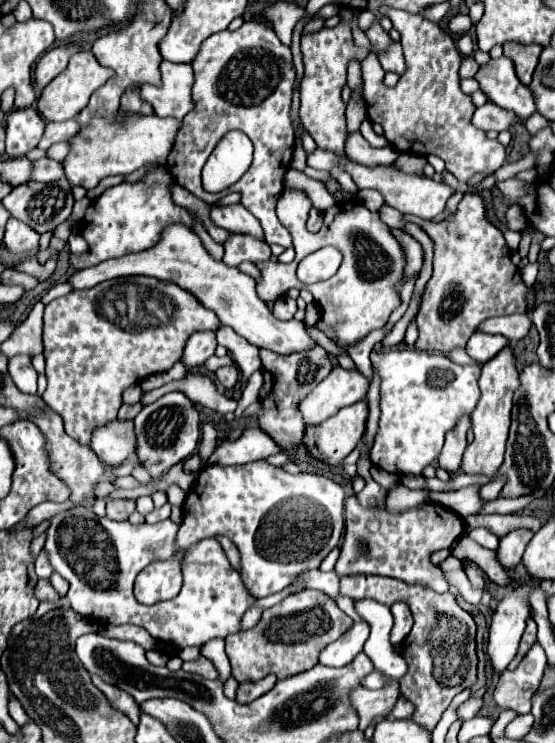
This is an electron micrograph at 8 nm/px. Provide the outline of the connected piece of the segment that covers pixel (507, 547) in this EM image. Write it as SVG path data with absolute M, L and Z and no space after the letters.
M517 529L511 531L509 535L501 537L501 545L497 549L497 559L505 569L515 569L521 559L523 559L523 551L527 547L527 543L531 541L533 531L529 529Z

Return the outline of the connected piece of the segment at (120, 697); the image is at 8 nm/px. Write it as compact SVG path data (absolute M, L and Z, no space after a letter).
M93 677L93 685L107 697L107 701L111 703L113 709L127 715L133 721L133 725L139 725L137 703L133 701L131 695L125 695L125 691L117 691L117 687L109 687L107 683L101 683L101 679L97 679L97 677Z

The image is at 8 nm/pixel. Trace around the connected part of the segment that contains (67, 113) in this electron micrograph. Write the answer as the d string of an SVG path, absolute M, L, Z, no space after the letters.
M81 51L77 55L73 55L73 59L69 61L67 69L57 75L43 91L41 97L37 101L37 111L45 121L67 121L67 119L75 119L81 109L87 105L91 93L95 89L99 89L105 81L109 81L113 77L113 71L109 67L103 67L97 63L95 55L91 51Z

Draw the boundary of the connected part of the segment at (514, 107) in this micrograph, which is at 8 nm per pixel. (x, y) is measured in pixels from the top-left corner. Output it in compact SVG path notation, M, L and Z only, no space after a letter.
M509 57L491 59L487 65L481 65L475 73L481 91L499 107L513 111L521 119L527 119L535 113L535 103L531 91L521 85L513 71L513 61Z

